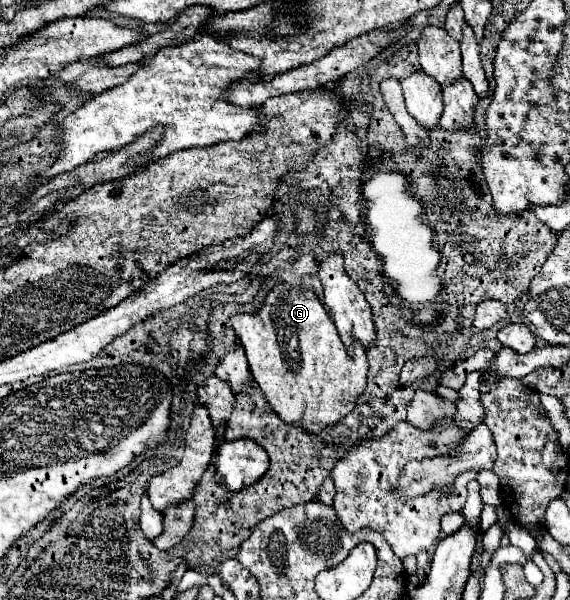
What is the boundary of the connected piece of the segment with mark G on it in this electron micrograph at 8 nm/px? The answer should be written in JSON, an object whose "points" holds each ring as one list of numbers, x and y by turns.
{"points":[[276,284,258,314,236,314,230,324,246,352,252,380,286,424,318,434,348,416,366,390,364,346,356,344,354,358,348,356,326,308,308,288]]}

